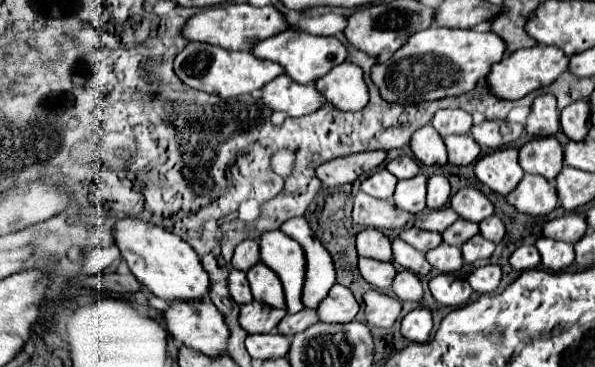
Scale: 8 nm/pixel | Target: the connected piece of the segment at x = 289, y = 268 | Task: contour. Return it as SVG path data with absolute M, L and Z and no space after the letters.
M268 231L260 237L260 261L278 273L284 293L286 311L298 313L302 305L302 289L306 279L306 255L304 249L282 231Z

